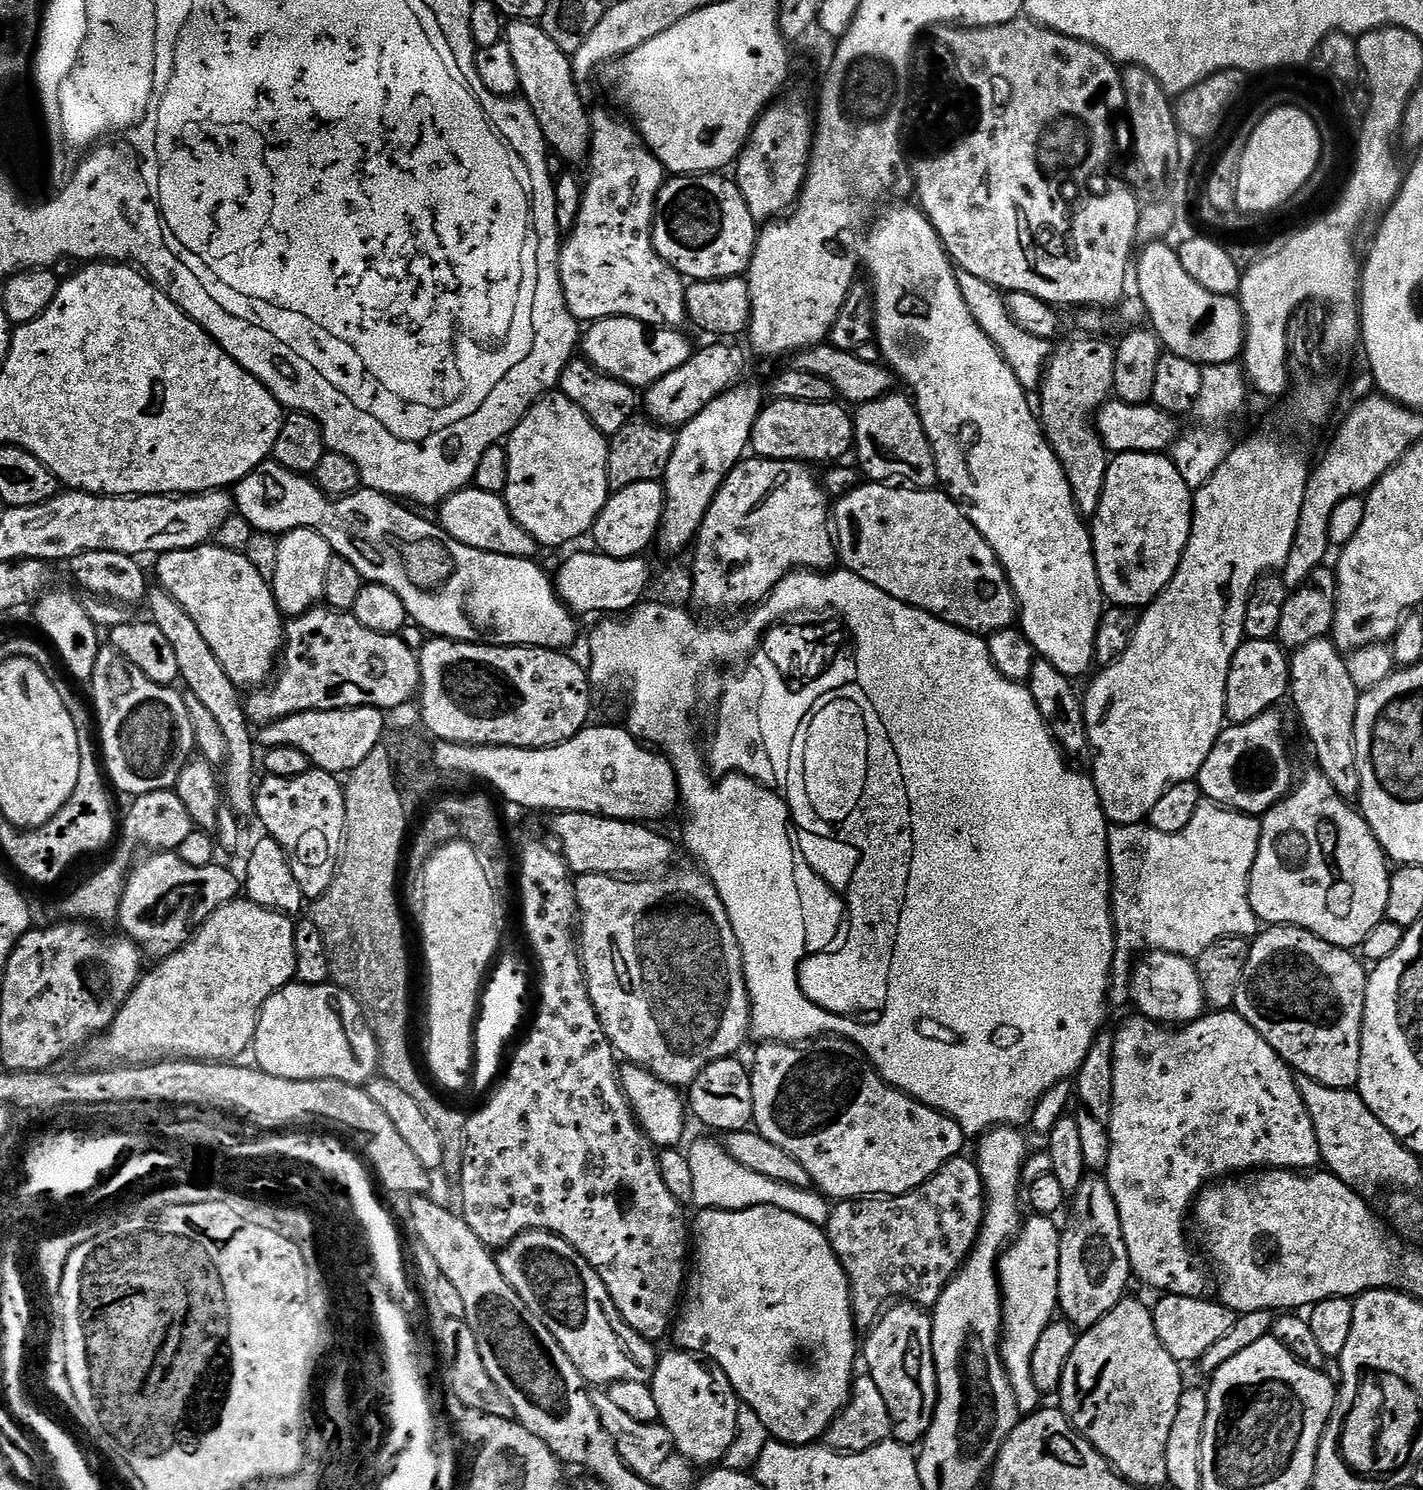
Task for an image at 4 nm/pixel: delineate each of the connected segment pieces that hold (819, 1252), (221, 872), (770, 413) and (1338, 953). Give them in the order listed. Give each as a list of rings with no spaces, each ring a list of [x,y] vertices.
[[[773,1204],[740,1210],[705,1208],[695,1214],[696,1221],[693,1219],[690,1224],[690,1268],[696,1273],[687,1277],[682,1307],[674,1320],[675,1347],[699,1354],[718,1365],[726,1378],[730,1378],[736,1395],[747,1407],[754,1409],[758,1418],[762,1418],[762,1426],[766,1426],[771,1439],[797,1446],[815,1445],[827,1432],[837,1414],[847,1406],[848,1398],[852,1394],[854,1373],[857,1371],[856,1360],[858,1364],[858,1329],[852,1316],[852,1285],[848,1283],[848,1275],[844,1273],[842,1262],[838,1262],[830,1246],[827,1231],[821,1225],[806,1222],[806,1218],[798,1218],[798,1214],[790,1214],[790,1210],[778,1210],[778,1206]]]
[[[157,852],[149,855],[129,871],[122,894],[122,906],[118,928],[123,935],[135,942],[145,957],[156,956],[163,958],[174,954],[192,939],[197,928],[201,928],[222,906],[237,899],[242,892],[242,880],[228,868],[223,868],[220,862],[213,862],[206,866],[186,866],[176,852]]]
[[[783,398],[773,401],[773,404],[772,401],[765,403],[752,427],[750,448],[759,459],[799,460],[817,466],[843,461],[847,457],[844,455],[853,451],[854,420],[850,412],[848,416],[847,407],[836,402],[811,404]]]
[[[1268,926],[1251,941],[1234,1008],[1243,1020],[1258,1030],[1258,1034],[1262,1034],[1262,1038],[1266,1038],[1268,1045],[1284,1059],[1293,1073],[1322,1086],[1355,1089],[1360,1082],[1367,989],[1368,972],[1355,951],[1334,946],[1304,928]]]

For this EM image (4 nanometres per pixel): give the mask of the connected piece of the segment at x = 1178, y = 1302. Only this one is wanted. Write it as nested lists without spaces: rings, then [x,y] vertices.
[[[1167,1294],[1159,1297],[1157,1304],[1151,1305],[1152,1317],[1154,1318],[1154,1330],[1158,1330],[1158,1338],[1162,1346],[1181,1365],[1195,1365],[1234,1326],[1237,1313],[1221,1304],[1219,1299],[1201,1298],[1198,1296],[1170,1296]]]

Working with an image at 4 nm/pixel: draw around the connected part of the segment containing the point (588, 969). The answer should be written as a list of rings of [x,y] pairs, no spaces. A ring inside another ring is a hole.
[[[680,868],[677,872],[673,870],[665,871],[663,874],[657,875],[655,878],[617,878],[614,876],[576,876],[574,883],[576,885],[576,906],[578,909],[578,939],[580,942],[580,957],[584,963],[584,973],[586,974],[586,982],[590,990],[590,1002],[594,1002],[594,1010],[598,1014],[598,1018],[602,1022],[602,1030],[606,1034],[606,1038],[611,1042],[612,1047],[627,1063],[637,1064],[640,1068],[644,1068],[647,1072],[652,1072],[662,1082],[671,1084],[677,1090],[687,1089],[694,1082],[694,1078],[698,1078],[698,1074],[702,1074],[702,1070],[706,1070],[706,1066],[710,1066],[710,1062],[715,1060],[726,1060],[737,1055],[736,1051],[744,1044],[744,1039],[749,1039],[750,1029],[752,1026],[752,1003],[748,1001],[748,987],[746,986],[746,978],[744,977],[744,963],[742,962],[742,950],[738,946],[738,938],[734,934],[734,930],[730,926],[730,918],[726,914],[726,906],[722,902],[722,898],[718,894],[718,890],[712,885],[712,879],[703,871],[695,872],[692,868]]]

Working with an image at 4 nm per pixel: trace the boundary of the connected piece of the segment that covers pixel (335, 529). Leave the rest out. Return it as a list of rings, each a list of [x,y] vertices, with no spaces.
[[[265,462],[235,485],[234,508],[258,532],[283,534],[299,528],[315,528],[318,534],[322,534],[322,538],[326,538],[333,553],[352,563],[365,582],[381,584],[394,590],[394,594],[402,598],[402,606],[406,606],[409,621],[432,632],[428,634],[433,637],[502,648],[553,650],[568,650],[576,640],[577,617],[560,601],[553,577],[549,573],[547,576],[535,564],[535,559],[490,554],[462,546],[462,542],[450,538],[450,534],[446,534],[439,523],[432,521],[431,524],[430,521],[415,516],[411,507],[393,497],[383,496],[381,492],[361,487],[359,492],[352,492],[349,496],[329,498],[315,479],[286,470],[281,464]]]

